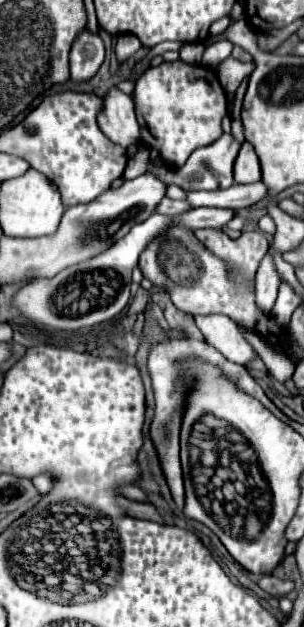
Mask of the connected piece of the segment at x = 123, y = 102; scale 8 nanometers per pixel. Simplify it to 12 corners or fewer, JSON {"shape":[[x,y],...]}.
{"shape":[[111,88],[99,128],[119,146],[137,146],[141,128],[131,96]]}

